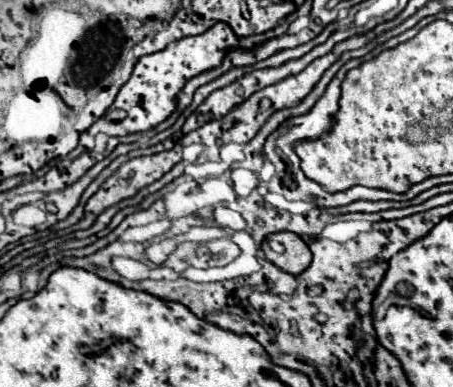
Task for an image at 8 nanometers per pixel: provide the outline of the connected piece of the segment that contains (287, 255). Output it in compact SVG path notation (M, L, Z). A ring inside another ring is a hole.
M282 231L282 233L272 233L264 243L262 243L262 251L266 255L268 261L272 261L276 267L280 267L282 271L286 273L292 273L292 275L298 275L302 271L306 271L310 267L310 261L312 261L312 253L308 249L308 245L302 241L302 237L298 237L296 233L288 233L288 231ZM270 239L276 239L280 241L286 251L282 255L274 253L268 245Z

